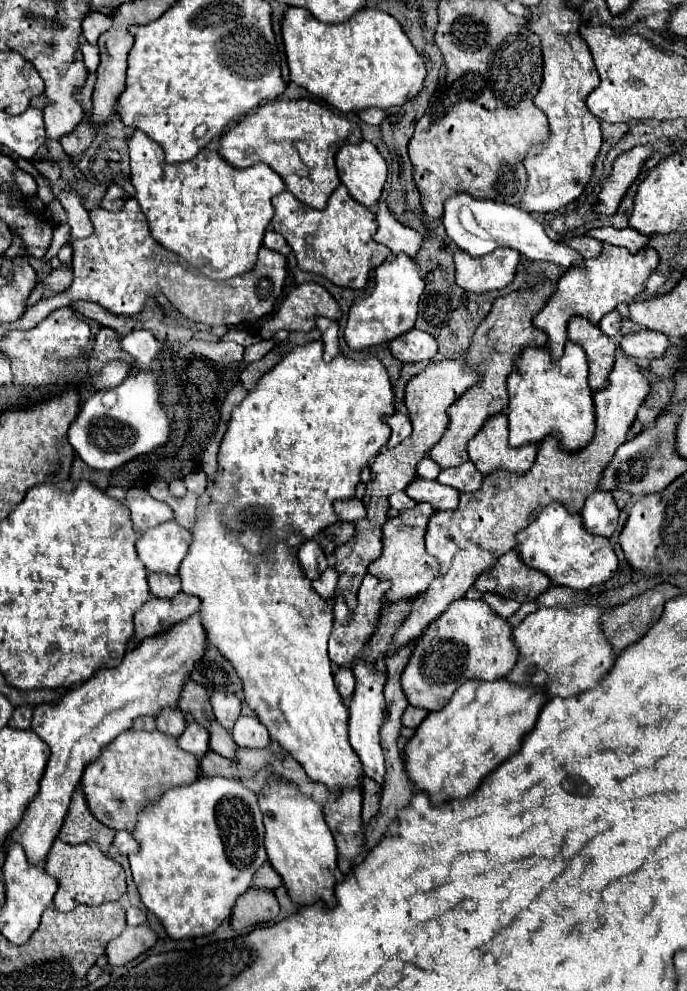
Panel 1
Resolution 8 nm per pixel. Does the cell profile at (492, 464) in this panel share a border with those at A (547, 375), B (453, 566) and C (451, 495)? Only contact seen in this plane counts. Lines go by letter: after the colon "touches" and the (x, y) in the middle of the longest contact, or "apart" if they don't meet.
A: touches (507, 436)
B: touches (516, 473)
C: apart

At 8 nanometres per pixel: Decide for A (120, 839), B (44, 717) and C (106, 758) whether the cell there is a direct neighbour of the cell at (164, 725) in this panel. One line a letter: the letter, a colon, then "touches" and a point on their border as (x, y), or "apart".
A: apart
B: touches (166, 707)
C: touches (166, 733)

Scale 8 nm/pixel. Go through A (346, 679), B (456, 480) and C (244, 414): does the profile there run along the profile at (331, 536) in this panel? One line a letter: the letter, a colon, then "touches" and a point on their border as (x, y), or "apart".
A: apart
B: apart
C: touches (326, 527)

